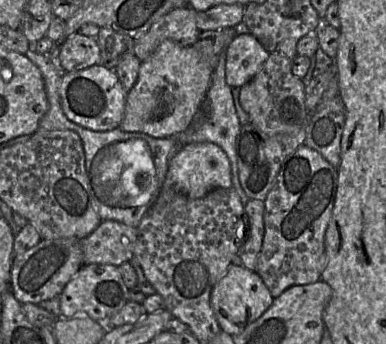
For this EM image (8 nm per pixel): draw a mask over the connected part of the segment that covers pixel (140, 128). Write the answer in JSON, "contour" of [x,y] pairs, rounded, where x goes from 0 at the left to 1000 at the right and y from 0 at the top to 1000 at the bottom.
{"contour":[[[422,119],[381,174],[365,180],[355,235],[332,265],[308,372],[402,401],[451,398],[479,381],[536,282],[552,206],[500,134]]]}

